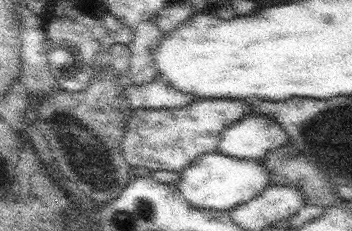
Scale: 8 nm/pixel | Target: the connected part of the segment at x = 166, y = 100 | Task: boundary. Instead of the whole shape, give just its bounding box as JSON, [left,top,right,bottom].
[124,74,201,111]

